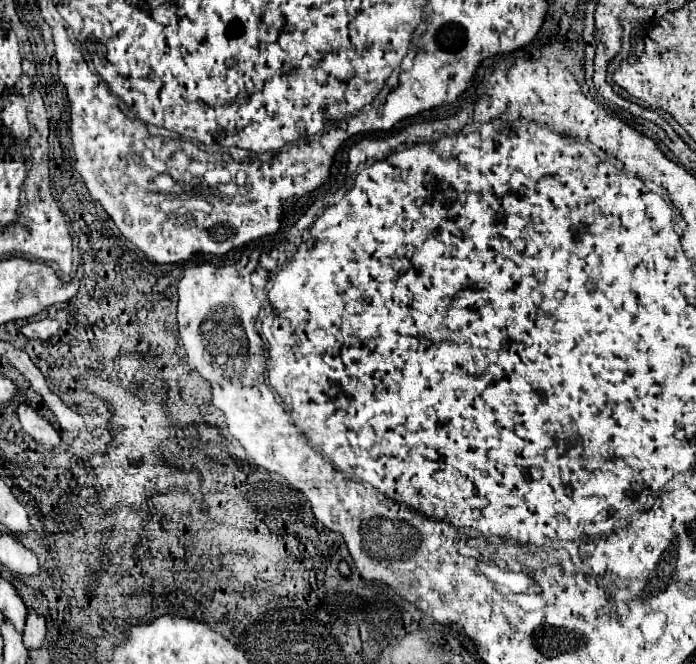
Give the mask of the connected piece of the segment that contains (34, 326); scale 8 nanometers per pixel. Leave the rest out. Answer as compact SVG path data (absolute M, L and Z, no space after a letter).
M45 318L45 320L21 326L21 334L25 338L39 338L39 340L49 340L51 336L57 334L57 330L59 330L59 322L51 320L51 318Z

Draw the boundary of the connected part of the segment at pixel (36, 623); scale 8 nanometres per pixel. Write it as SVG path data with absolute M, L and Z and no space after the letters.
M27 608L23 640L27 648L39 648L45 638L45 616L37 614L33 608Z

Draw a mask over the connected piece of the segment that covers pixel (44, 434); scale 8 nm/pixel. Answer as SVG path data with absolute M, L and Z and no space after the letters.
M19 404L17 414L19 414L23 430L29 436L33 436L39 444L43 444L47 448L55 448L55 446L61 444L61 438L59 438L57 430L35 408L31 408L29 404Z

